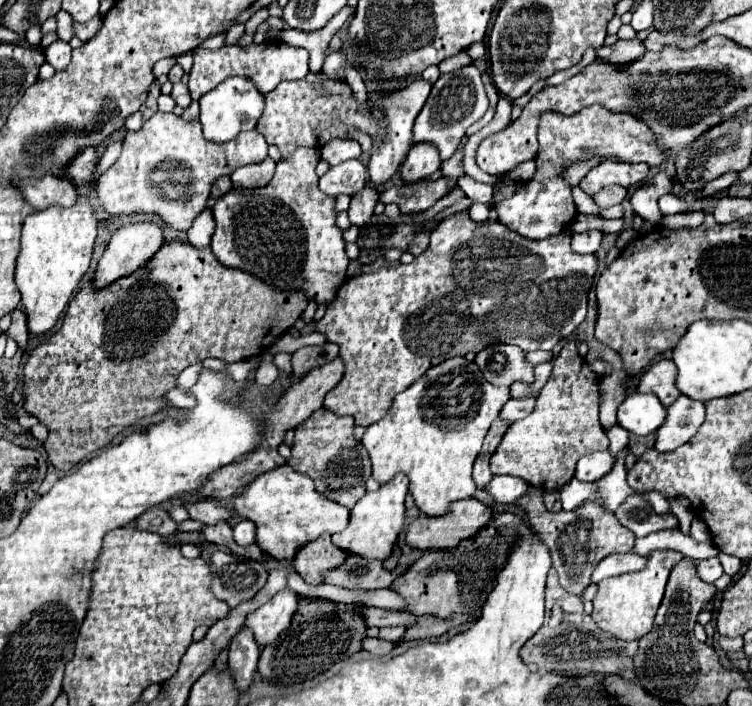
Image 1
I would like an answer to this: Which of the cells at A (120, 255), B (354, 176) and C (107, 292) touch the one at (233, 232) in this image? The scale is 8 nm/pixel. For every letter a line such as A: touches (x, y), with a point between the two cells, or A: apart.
A: apart
B: touches (322, 190)
C: touches (256, 275)

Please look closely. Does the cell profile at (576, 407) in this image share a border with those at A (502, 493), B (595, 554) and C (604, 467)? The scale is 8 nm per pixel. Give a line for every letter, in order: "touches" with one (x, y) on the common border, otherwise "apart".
A: touches (514, 476)
B: touches (536, 488)
C: touches (586, 454)

